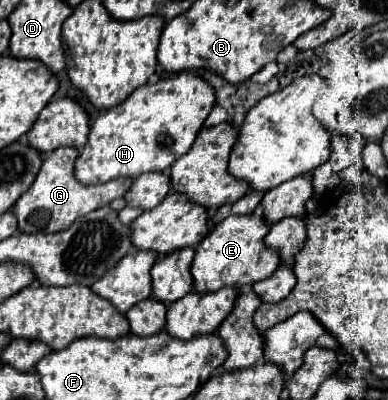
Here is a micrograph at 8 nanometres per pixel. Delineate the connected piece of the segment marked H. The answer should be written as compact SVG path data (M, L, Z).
M180 72L156 84L136 88L124 102L94 120L88 144L76 160L76 180L82 184L102 184L118 176L136 178L144 172L168 170L176 158L190 150L214 104L214 88L194 72Z

